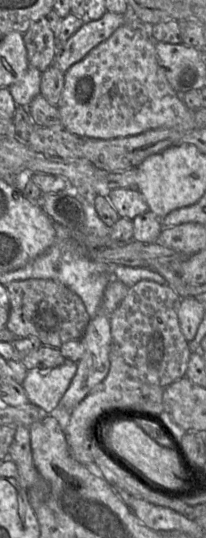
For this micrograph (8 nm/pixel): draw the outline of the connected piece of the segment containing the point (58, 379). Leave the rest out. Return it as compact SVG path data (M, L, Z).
M71 361L55 368L28 370L21 385L30 403L49 415L58 407L76 371L77 363Z

